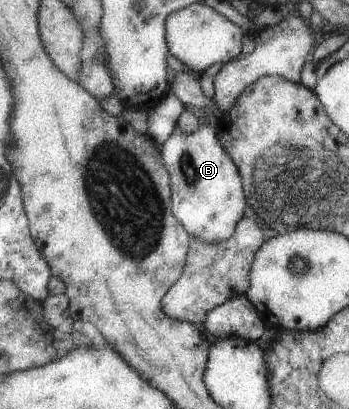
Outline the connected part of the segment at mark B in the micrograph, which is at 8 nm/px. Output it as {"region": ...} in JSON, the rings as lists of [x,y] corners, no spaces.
{"region":[[[203,124],[194,133],[186,133],[177,126],[173,134],[164,142],[162,153],[165,164],[172,176],[172,207],[176,217],[193,237],[199,237],[206,243],[224,241],[233,234],[237,221],[240,220],[245,208],[245,196],[239,182],[239,170],[236,163],[229,158],[224,148],[219,144],[216,134],[217,127],[209,127]]]}

